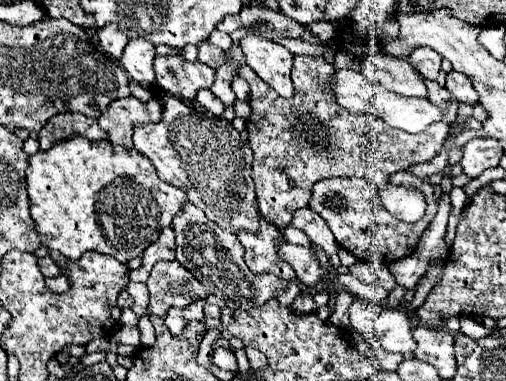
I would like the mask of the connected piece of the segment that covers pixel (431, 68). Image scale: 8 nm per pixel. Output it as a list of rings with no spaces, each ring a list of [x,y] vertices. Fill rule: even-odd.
[[[415,48],[409,56],[407,62],[427,80],[437,80],[439,68],[441,68],[441,56],[433,52],[433,48]]]

